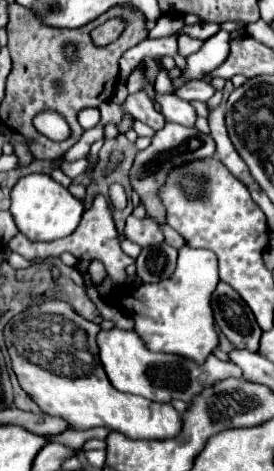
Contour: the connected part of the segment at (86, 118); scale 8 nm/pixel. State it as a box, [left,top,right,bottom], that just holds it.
[78,108,101,130]

